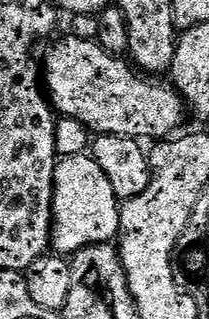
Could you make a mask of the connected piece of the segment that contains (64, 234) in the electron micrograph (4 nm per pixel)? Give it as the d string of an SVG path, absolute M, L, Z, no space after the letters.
M84 153L81 155L69 155L58 160L55 169L55 200L53 201L53 209L51 210L51 247L58 254L64 257L74 256L76 251L83 251L86 247L98 247L107 245L112 242L111 238L118 236L121 231L121 200L119 194L115 191L113 185L110 184L110 179L105 175L105 169L101 169L101 165L90 154Z

